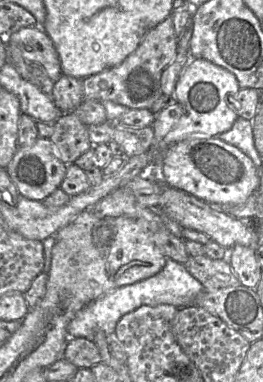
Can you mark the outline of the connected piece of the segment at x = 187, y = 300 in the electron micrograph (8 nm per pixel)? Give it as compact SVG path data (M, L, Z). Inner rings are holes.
M167 258L165 267L156 275L111 290L81 309L67 327L68 339L86 338L93 341L95 333L99 330L104 331L108 336L114 336L116 325L125 314L141 306L169 304L178 309L193 306L204 291L202 284L186 270L183 264Z

